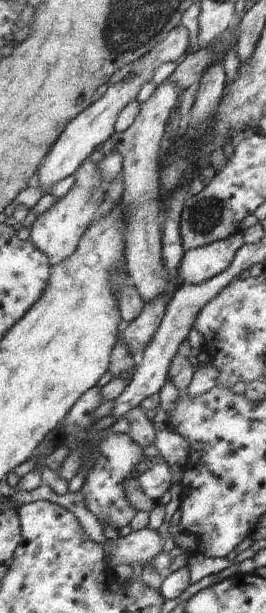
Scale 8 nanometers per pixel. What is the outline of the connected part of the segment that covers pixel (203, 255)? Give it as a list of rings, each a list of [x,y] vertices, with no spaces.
[[[241,231],[233,233],[222,241],[213,241],[211,245],[186,251],[179,275],[183,282],[197,286],[230,268],[235,253],[245,244]]]

